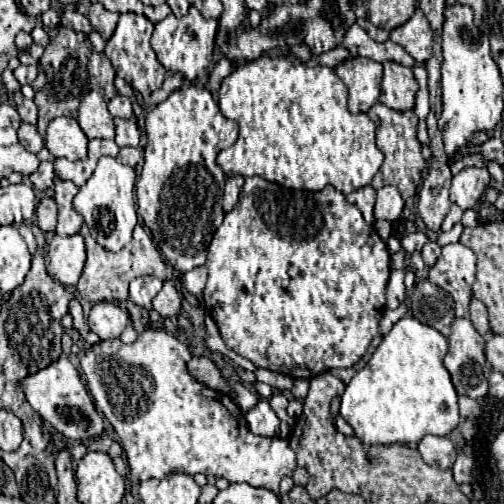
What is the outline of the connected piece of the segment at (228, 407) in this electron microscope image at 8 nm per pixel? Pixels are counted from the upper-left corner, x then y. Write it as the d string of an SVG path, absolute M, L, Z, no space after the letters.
M162 328L140 332L132 344L124 344L120 338L100 340L84 352L80 366L86 374L88 390L96 406L104 412L106 420L120 436L120 444L130 466L130 478L144 482L150 478L162 480L178 472L190 476L202 472L206 476L212 474L216 478L226 478L228 482L246 482L254 488L268 488L274 494L280 494L280 480L284 476L292 476L296 470L296 454L288 442L278 436L264 438L252 434L246 426L242 410L228 394L208 388L190 374L186 366L190 358L190 348Z

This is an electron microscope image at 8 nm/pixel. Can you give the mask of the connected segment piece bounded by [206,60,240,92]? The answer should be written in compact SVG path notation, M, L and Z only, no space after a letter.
M220 60L216 66L214 66L214 70L212 70L212 74L210 74L210 80L208 80L208 84L206 84L206 88L210 88L212 92L218 92L218 86L220 86L220 80L222 78L226 78L234 68L238 68L240 64L228 64L228 60Z

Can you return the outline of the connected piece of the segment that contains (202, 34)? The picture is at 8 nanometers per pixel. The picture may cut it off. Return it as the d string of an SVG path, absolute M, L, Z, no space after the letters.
M194 6L190 12L182 18L176 18L170 14L162 22L156 24L154 34L152 34L152 50L156 52L158 62L170 70L170 72L180 72L186 80L196 80L206 74L206 68L212 60L212 50L214 50L214 38L216 38L218 22L216 20L206 20Z

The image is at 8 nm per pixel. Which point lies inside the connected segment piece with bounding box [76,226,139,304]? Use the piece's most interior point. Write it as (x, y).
(107, 275)

